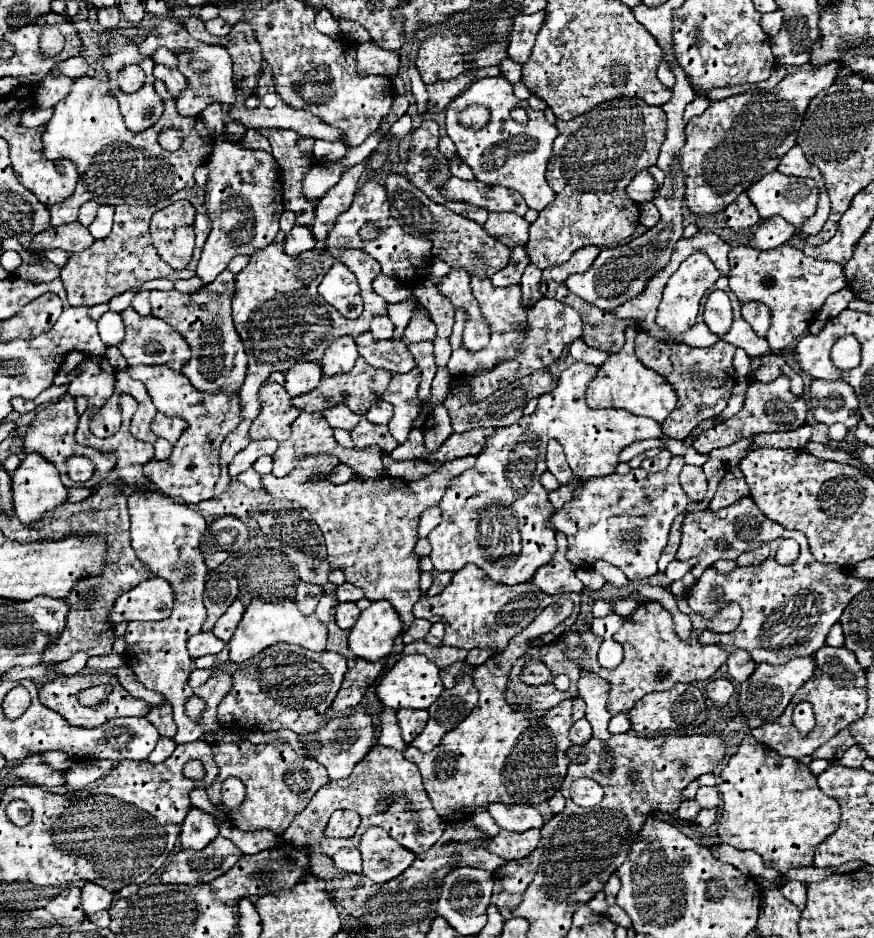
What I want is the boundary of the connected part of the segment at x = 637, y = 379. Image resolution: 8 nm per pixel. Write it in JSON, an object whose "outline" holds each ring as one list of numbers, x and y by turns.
{"outline":[[626,328,626,344,620,354,608,356,608,360,600,366,598,376,590,382,586,392,586,402,590,408,624,408,634,416,646,416,662,424,666,416,676,408,676,392,672,384,668,384,660,374,644,368,634,353,634,345,638,328]]}

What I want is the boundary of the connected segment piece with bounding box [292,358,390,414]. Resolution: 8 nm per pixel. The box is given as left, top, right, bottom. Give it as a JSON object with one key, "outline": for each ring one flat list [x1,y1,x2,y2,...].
{"outline":[[358,358,350,372,342,372,336,376,324,376,312,392,292,398,292,406,304,412,322,412,326,408,346,404,352,412,364,414,368,412,370,404,376,404,382,398,384,388,388,386,388,380,390,380,390,372,374,372,374,368,368,368,368,364,364,364,364,360]]}

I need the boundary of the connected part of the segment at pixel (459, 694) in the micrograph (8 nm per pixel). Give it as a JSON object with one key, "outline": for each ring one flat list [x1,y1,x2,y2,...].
{"outline":[[470,674,456,676,456,686,450,690,444,690,436,704,428,708,430,720,426,728,414,738,412,746,416,746,422,752,430,752,440,738,454,730,476,706,478,702,478,690,474,686,474,680]]}

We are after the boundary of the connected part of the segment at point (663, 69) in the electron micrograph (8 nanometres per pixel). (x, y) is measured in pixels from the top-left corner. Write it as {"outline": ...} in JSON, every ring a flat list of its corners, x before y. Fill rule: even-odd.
{"outline":[[660,62,660,66,658,66,658,80,660,80,666,88,672,88,672,84,674,84,672,70,668,68,668,64,666,64,666,62]]}

